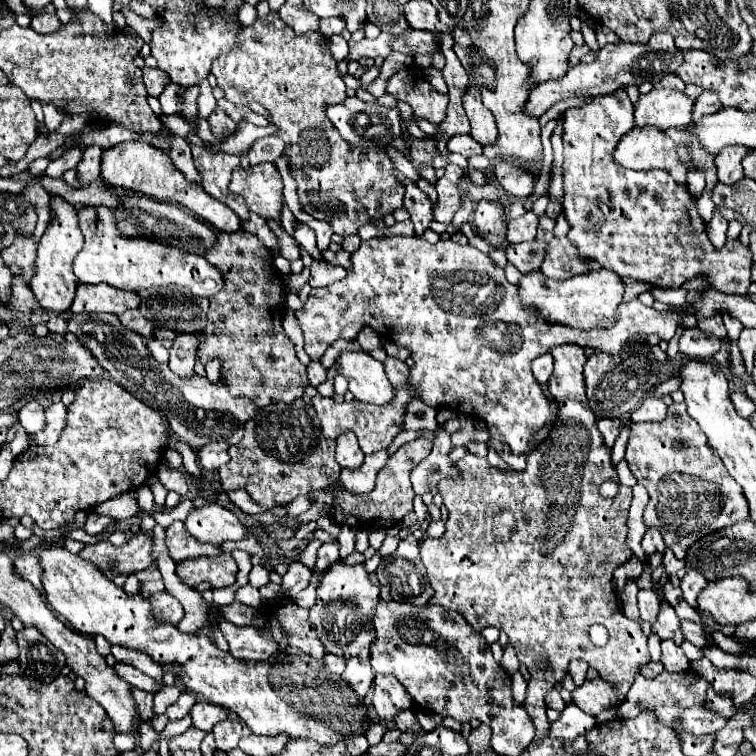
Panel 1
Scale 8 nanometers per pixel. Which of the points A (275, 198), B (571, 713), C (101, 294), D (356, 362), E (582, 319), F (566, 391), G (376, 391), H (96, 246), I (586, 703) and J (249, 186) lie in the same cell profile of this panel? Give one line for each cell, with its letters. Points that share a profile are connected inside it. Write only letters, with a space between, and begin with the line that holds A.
A J
B
C
D G
E
F
H
I

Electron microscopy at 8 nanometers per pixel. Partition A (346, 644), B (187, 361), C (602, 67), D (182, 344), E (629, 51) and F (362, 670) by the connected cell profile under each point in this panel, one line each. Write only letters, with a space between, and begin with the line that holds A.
A
B D
C E
F

